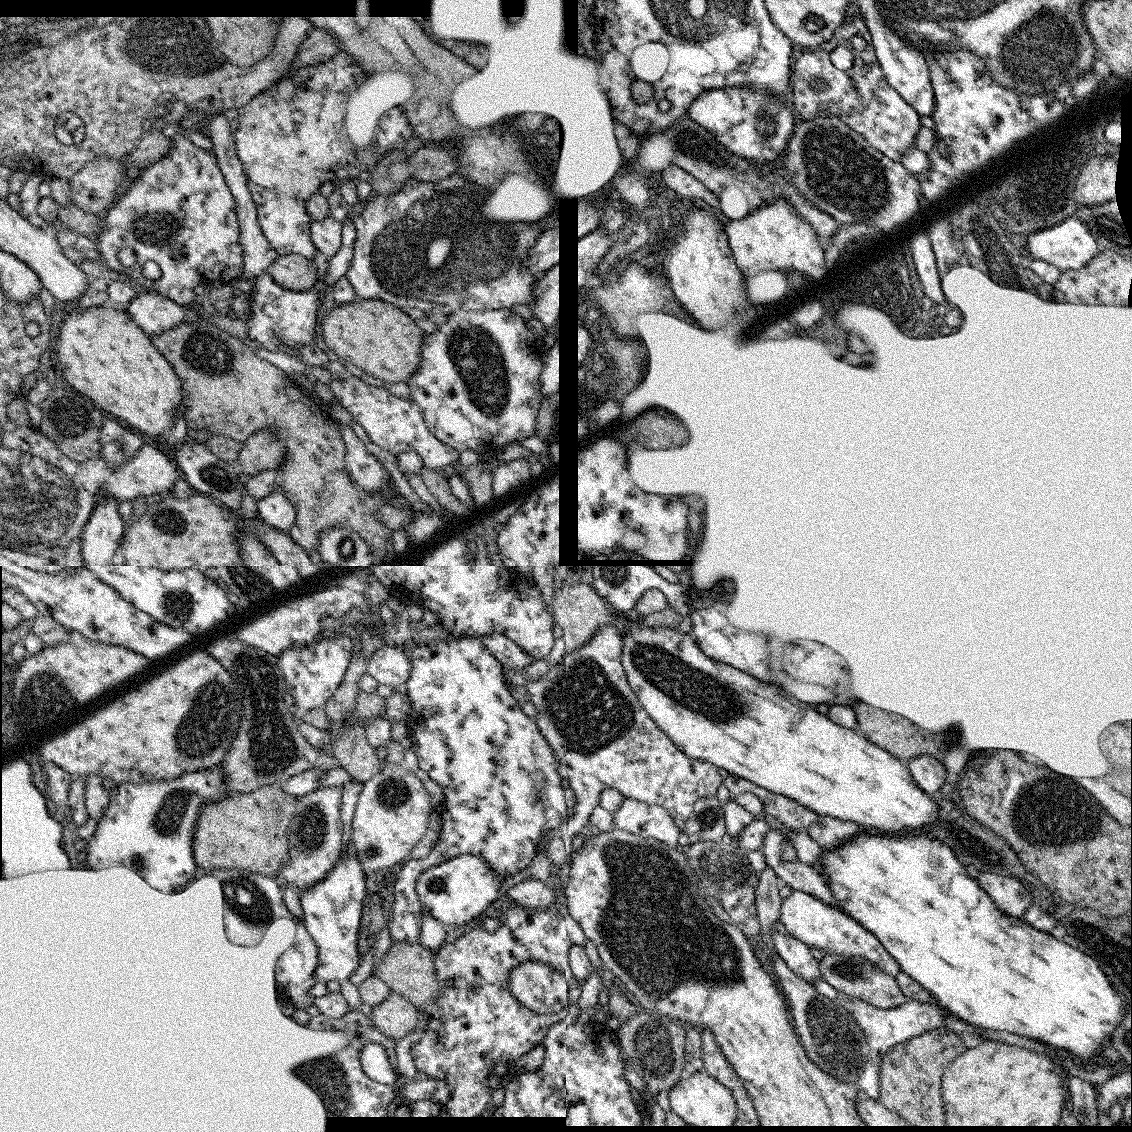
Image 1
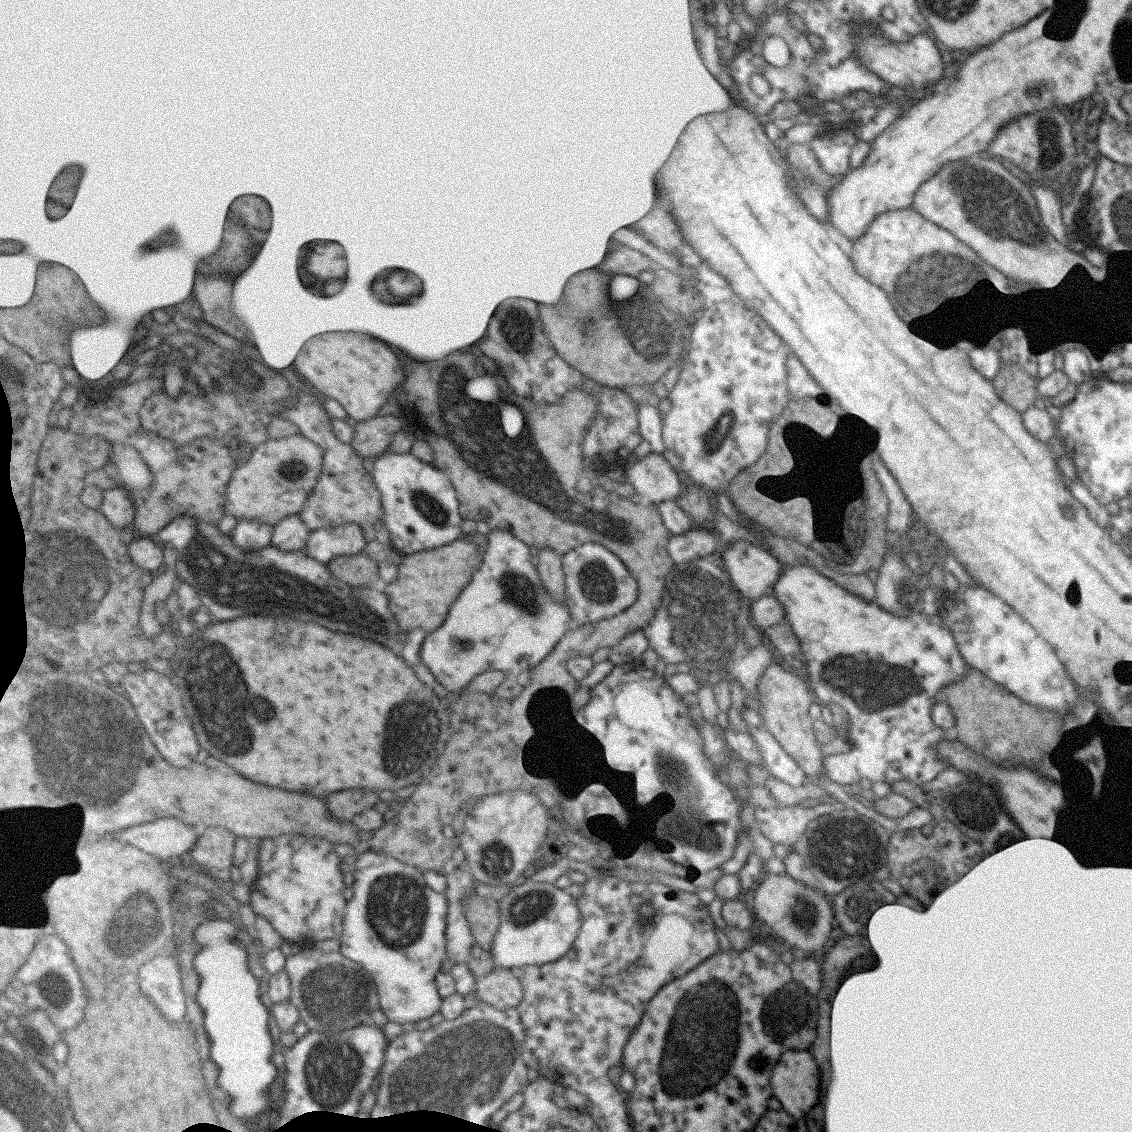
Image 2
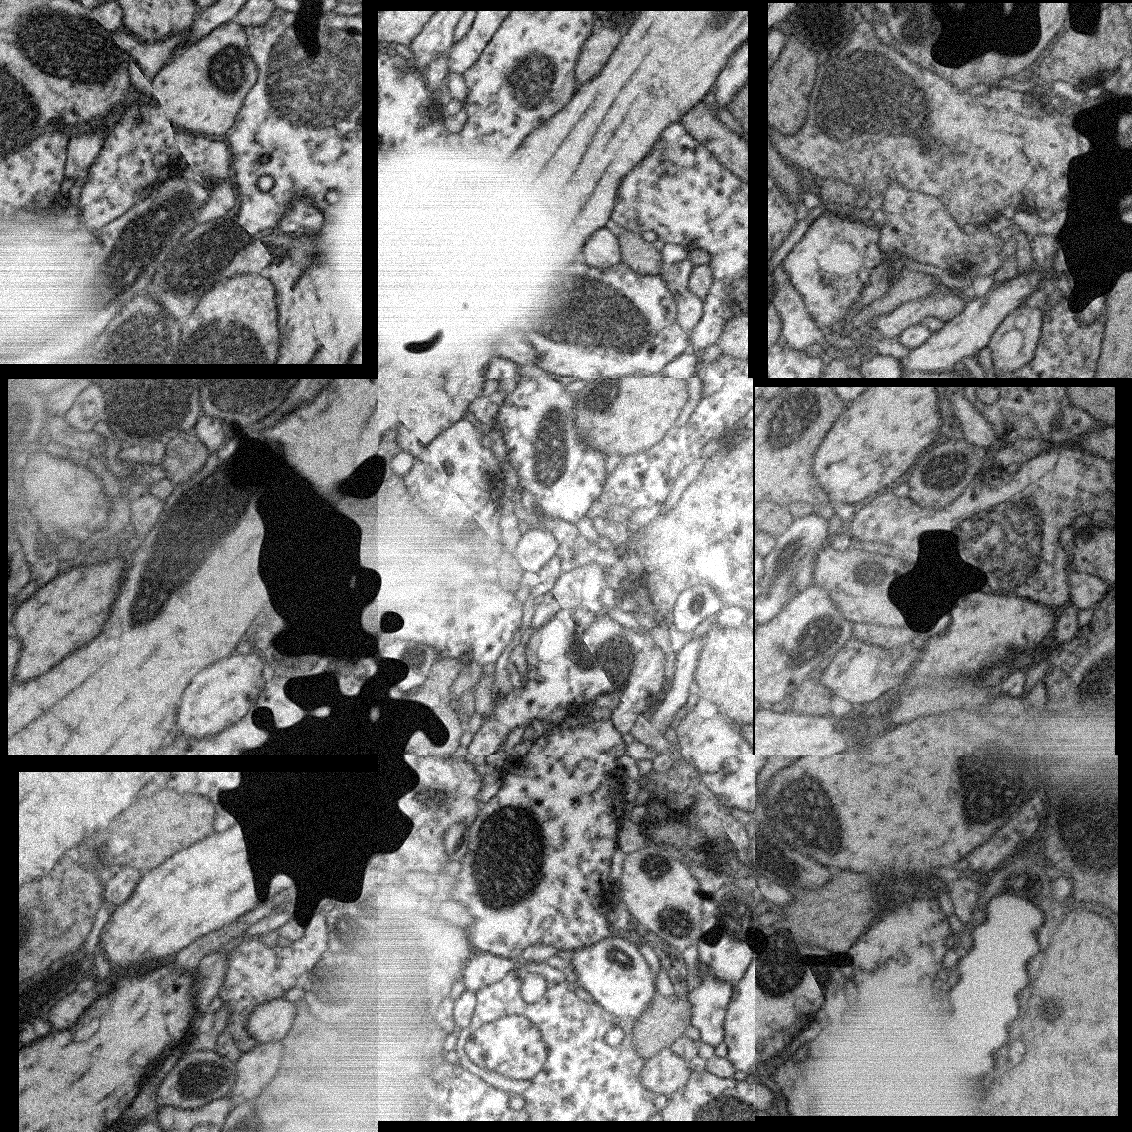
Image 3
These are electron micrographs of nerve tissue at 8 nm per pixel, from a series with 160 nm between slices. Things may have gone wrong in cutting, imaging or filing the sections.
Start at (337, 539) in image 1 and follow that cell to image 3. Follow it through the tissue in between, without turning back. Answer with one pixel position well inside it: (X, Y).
(691, 608)

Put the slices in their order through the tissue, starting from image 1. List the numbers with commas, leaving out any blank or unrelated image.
1, 3, 2

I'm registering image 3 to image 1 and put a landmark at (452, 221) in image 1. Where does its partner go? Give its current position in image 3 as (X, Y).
(564, 290)

